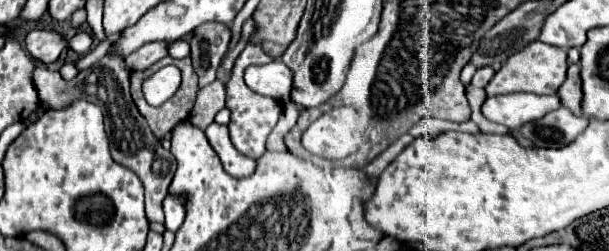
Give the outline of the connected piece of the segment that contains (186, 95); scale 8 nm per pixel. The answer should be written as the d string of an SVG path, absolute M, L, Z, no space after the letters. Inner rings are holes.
M165 56L151 70L133 70L129 76L129 82L131 82L133 102L139 108L139 112L143 114L143 118L149 122L149 126L157 138L163 138L165 134L169 134L177 122L183 122L189 116L195 96L197 96L197 90L199 90L198 76L193 70L190 56L183 60L173 60L173 58ZM167 64L175 64L181 70L183 82L181 82L179 90L171 96L171 100L153 108L145 102L145 98L141 94L141 82L145 76L151 76L157 68L167 66Z

